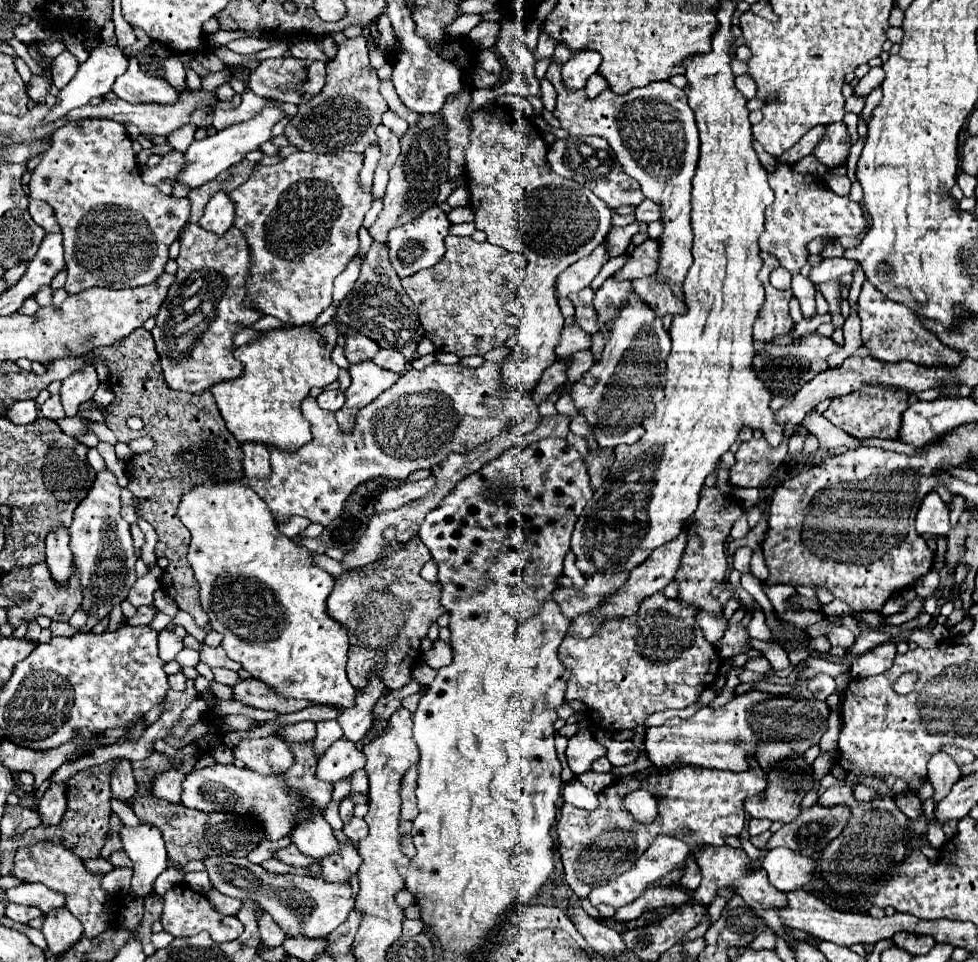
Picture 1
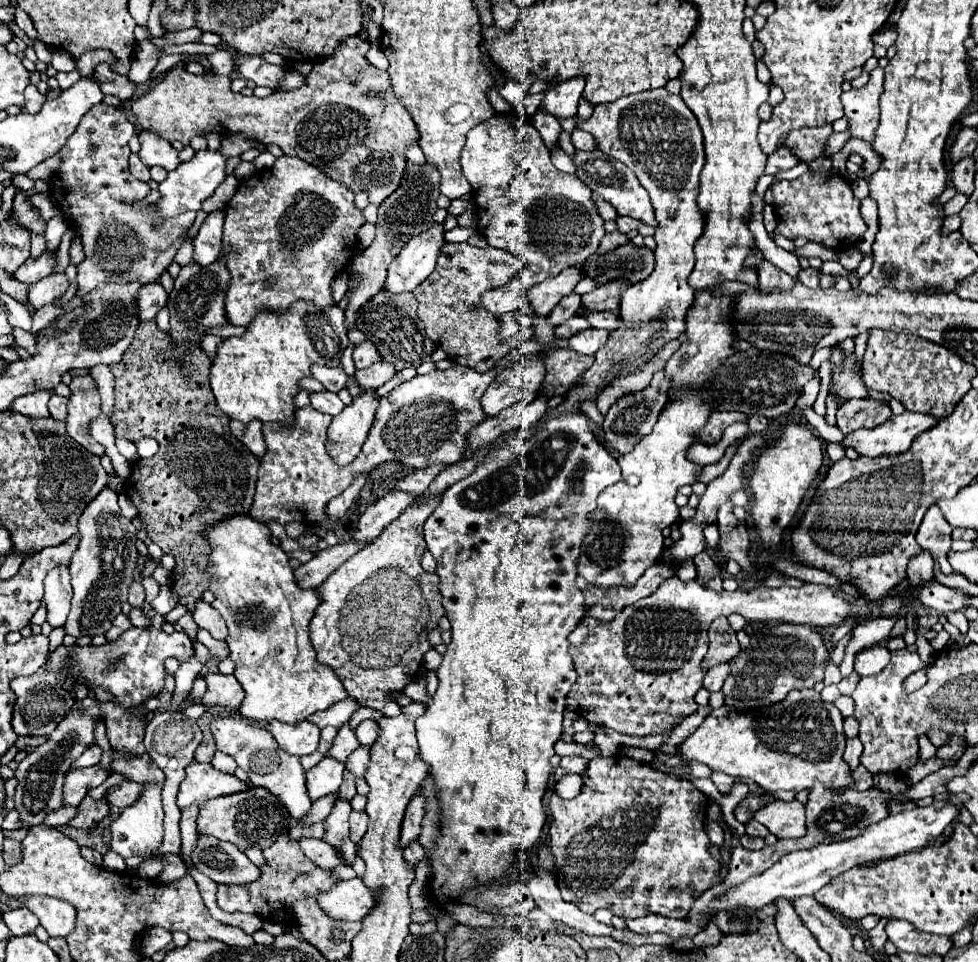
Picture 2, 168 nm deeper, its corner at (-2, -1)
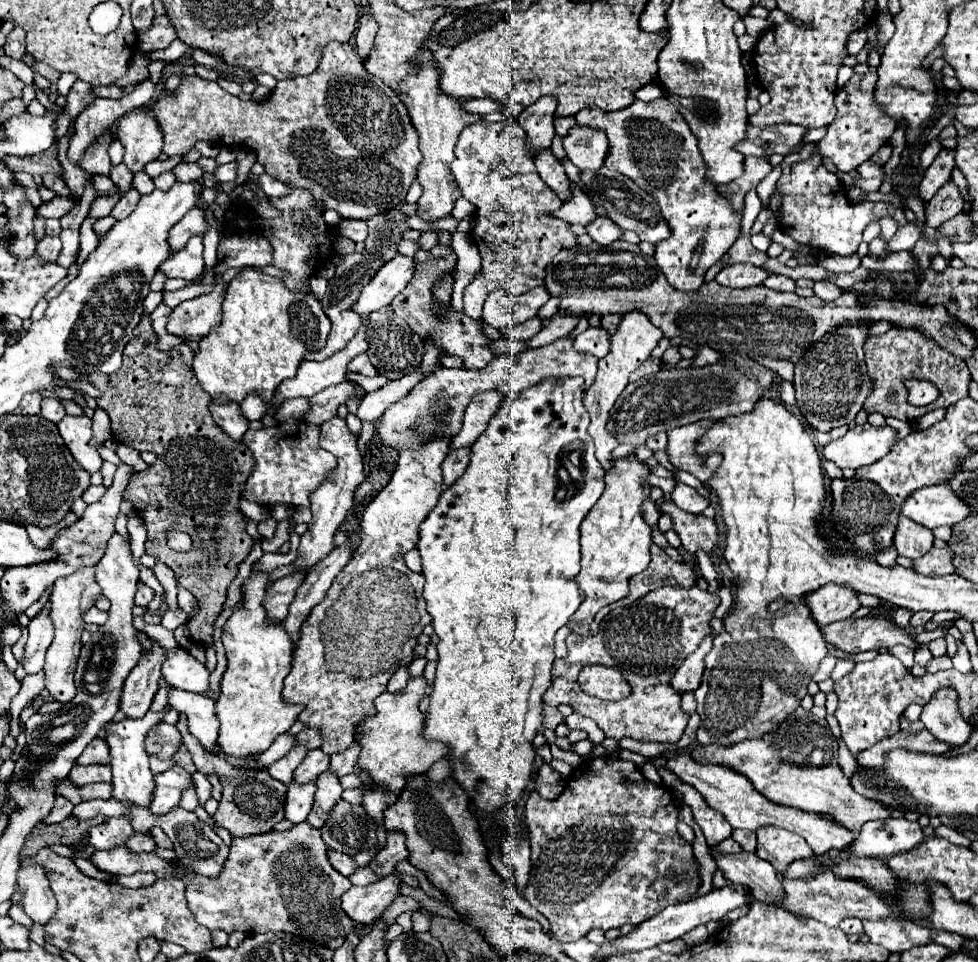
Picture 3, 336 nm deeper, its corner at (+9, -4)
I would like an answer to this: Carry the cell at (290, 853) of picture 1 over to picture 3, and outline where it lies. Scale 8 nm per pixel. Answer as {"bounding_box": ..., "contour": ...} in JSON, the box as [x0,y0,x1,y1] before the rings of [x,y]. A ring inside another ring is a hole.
{"bounding_box":[330,852,358,876],"contour":[[[330,852],[330,862],[334,864],[334,868],[342,874],[342,876],[352,876],[354,870],[358,868],[358,862],[348,856],[348,854],[342,854],[342,852]]]}

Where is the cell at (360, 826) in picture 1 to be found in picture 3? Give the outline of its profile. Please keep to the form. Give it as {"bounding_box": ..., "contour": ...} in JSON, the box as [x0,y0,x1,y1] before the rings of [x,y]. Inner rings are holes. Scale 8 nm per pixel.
{"bounding_box":[320,798,376,856],"contour":[[[340,798],[320,832],[330,850],[356,856],[376,846],[376,828],[376,822],[362,806],[352,806]]]}

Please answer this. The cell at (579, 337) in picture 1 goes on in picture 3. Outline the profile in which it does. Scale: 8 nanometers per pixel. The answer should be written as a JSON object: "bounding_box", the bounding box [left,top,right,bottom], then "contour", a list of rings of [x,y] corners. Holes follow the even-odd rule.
{"bounding_box":[574,328,610,358],"contour":[[[588,328],[576,336],[574,348],[578,348],[578,352],[602,358],[610,352],[610,334],[604,328]]]}

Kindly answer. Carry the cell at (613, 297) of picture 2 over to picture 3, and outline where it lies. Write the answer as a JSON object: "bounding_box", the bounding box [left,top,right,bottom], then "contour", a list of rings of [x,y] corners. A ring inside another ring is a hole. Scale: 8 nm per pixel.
{"bounding_box":[526,314,580,348],"contour":[[[554,314],[550,320],[544,320],[542,322],[542,330],[526,340],[526,348],[540,348],[540,346],[546,346],[562,336],[566,336],[568,332],[572,332],[578,324],[580,316],[562,316],[562,314]]]}

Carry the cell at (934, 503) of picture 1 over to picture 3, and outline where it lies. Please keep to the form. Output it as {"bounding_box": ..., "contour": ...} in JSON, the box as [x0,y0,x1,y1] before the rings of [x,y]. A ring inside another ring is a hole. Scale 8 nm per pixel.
{"bounding_box":[892,516,934,560],"contour":[[[906,516],[898,518],[892,544],[900,556],[916,560],[918,556],[924,556],[924,552],[932,548],[932,540],[934,540],[932,530],[914,524],[914,520],[906,520]]]}

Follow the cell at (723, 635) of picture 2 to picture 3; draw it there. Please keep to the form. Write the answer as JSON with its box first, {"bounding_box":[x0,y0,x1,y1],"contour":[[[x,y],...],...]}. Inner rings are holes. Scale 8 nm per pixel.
{"bounding_box":[670,636,710,694],"contour":[[[710,636],[700,644],[700,648],[696,652],[692,652],[684,664],[676,670],[674,678],[670,680],[670,686],[678,692],[678,694],[684,694],[684,692],[694,692],[702,680],[702,672],[704,672],[704,656],[706,652],[710,652]]]}

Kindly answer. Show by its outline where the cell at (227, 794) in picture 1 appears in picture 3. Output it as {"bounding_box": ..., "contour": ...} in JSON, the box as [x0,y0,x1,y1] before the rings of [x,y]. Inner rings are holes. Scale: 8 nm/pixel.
{"bounding_box":[150,766,192,814],"contour":[[[172,766],[170,770],[156,774],[154,776],[154,792],[152,792],[152,802],[150,802],[150,812],[152,814],[166,814],[170,808],[178,806],[180,794],[184,788],[192,786],[192,778],[188,772],[180,766]]]}

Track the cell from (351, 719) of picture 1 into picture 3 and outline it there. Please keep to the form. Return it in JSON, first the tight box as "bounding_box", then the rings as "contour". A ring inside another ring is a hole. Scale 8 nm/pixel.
{"bounding_box":[294,748,330,784],"contour":[[[320,748],[308,750],[306,758],[300,762],[300,766],[294,770],[294,782],[296,784],[310,784],[318,778],[318,774],[326,772],[330,766],[330,756],[324,754]]]}

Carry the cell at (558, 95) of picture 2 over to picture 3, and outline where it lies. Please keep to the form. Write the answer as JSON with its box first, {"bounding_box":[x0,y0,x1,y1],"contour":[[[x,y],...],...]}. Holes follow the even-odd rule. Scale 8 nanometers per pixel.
{"bounding_box":[518,96,558,158],"contour":[[[544,96],[542,100],[530,104],[530,108],[526,108],[518,118],[518,124],[526,132],[526,142],[530,146],[532,158],[536,158],[542,150],[550,148],[550,142],[556,134],[552,124],[556,106],[558,104],[554,104],[552,96]]]}

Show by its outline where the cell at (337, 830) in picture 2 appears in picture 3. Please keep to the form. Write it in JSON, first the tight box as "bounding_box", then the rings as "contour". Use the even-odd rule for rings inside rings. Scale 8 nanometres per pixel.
{"bounding_box":[308,770,342,828],"contour":[[[330,770],[322,772],[316,780],[316,794],[314,794],[314,806],[312,812],[308,816],[308,824],[312,824],[314,828],[322,826],[322,820],[328,816],[330,808],[340,800],[342,796],[342,786],[338,776],[334,776]]]}

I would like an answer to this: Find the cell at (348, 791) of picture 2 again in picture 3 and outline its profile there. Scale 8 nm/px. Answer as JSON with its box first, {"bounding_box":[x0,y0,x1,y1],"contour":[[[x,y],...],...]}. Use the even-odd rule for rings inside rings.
{"bounding_box":[330,736,360,778],"contour":[[[354,736],[354,742],[350,748],[346,748],[344,752],[336,752],[332,754],[332,764],[330,764],[330,770],[340,778],[344,774],[350,774],[354,772],[356,768],[356,760],[358,760],[358,754],[360,754],[360,742],[358,742],[358,736]]]}

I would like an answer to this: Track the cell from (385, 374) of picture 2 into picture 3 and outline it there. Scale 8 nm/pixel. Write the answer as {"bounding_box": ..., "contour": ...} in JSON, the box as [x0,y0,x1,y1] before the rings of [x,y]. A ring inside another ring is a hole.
{"bounding_box":[304,380,354,426],"contour":[[[348,380],[342,384],[336,384],[334,388],[326,388],[318,392],[314,398],[310,398],[310,410],[306,412],[304,422],[322,426],[326,420],[336,416],[338,406],[344,404],[352,392],[354,392],[354,386]]]}

